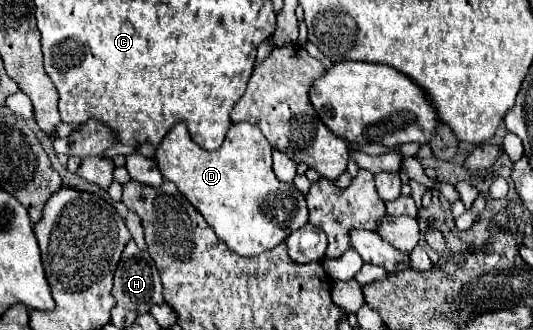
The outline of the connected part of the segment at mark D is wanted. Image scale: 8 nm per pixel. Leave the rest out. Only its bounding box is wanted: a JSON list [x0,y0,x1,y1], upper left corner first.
[154,122,308,256]

